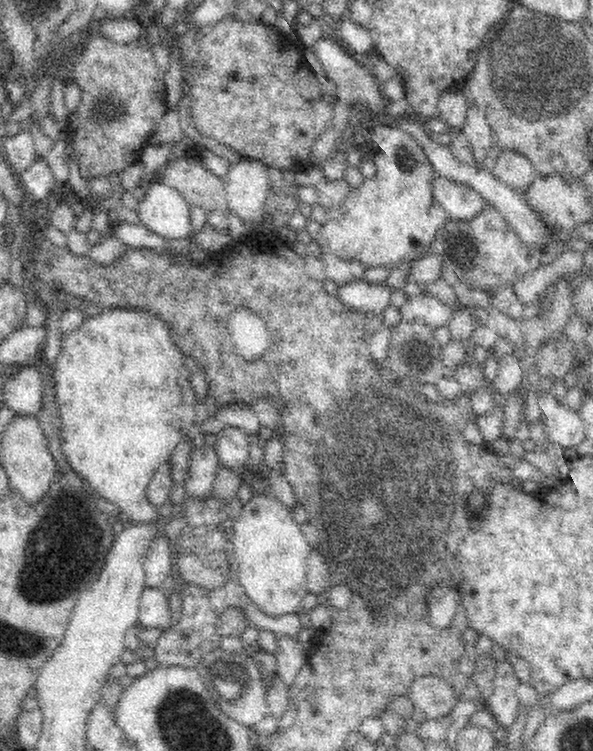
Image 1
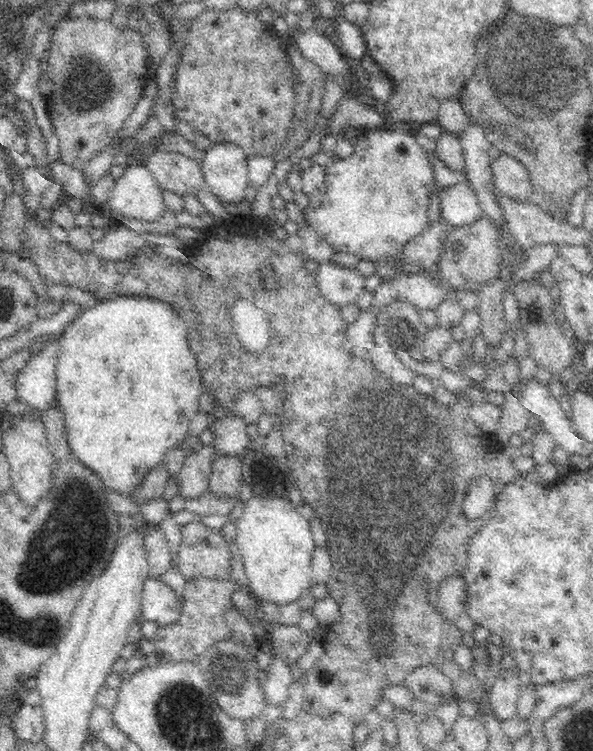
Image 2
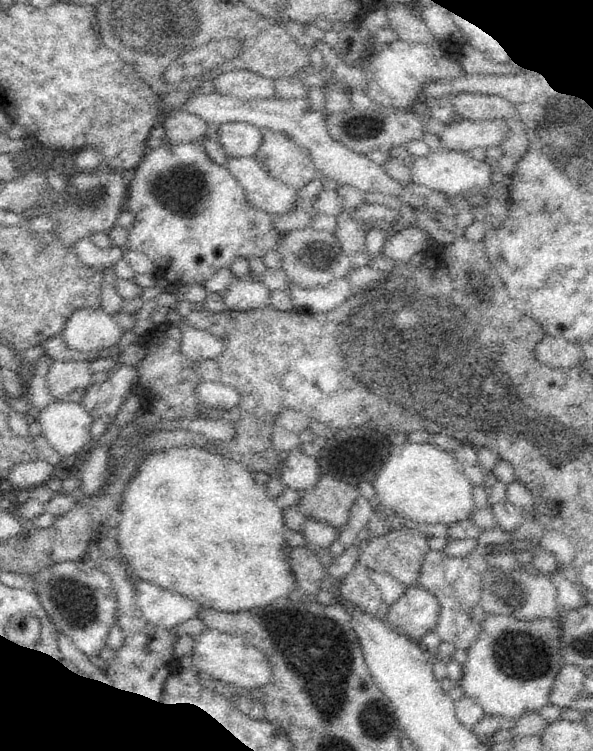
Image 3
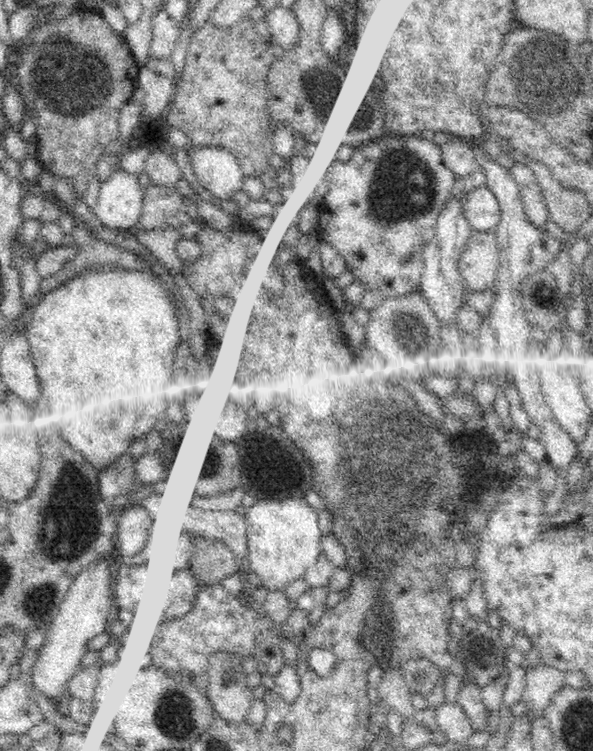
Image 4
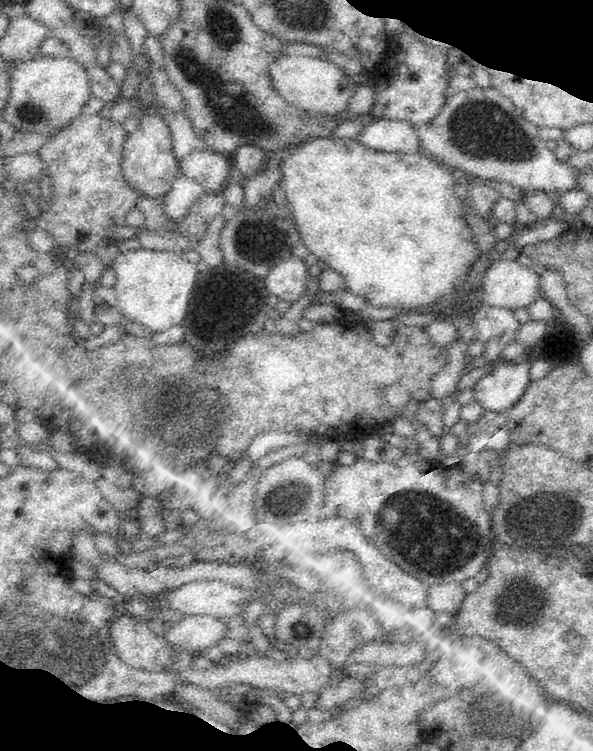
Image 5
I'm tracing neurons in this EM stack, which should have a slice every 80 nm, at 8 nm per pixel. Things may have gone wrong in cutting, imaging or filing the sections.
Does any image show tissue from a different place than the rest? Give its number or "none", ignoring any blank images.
none

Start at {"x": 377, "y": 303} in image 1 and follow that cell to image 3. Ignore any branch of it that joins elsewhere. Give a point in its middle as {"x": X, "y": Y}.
{"x": 245, "y": 294}

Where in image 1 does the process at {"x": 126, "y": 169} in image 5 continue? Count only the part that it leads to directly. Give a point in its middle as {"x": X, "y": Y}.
{"x": 154, "y": 612}

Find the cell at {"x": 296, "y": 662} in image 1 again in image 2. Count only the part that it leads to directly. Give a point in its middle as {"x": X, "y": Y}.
{"x": 291, "y": 643}

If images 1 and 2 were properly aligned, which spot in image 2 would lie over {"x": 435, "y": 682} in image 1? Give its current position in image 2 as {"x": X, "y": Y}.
{"x": 439, "y": 678}

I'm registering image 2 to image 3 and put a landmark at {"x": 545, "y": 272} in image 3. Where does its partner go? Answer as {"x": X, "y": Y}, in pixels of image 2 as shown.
{"x": 520, "y": 545}

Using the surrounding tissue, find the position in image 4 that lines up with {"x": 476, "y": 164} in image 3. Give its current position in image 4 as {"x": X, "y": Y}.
{"x": 589, "y": 432}

